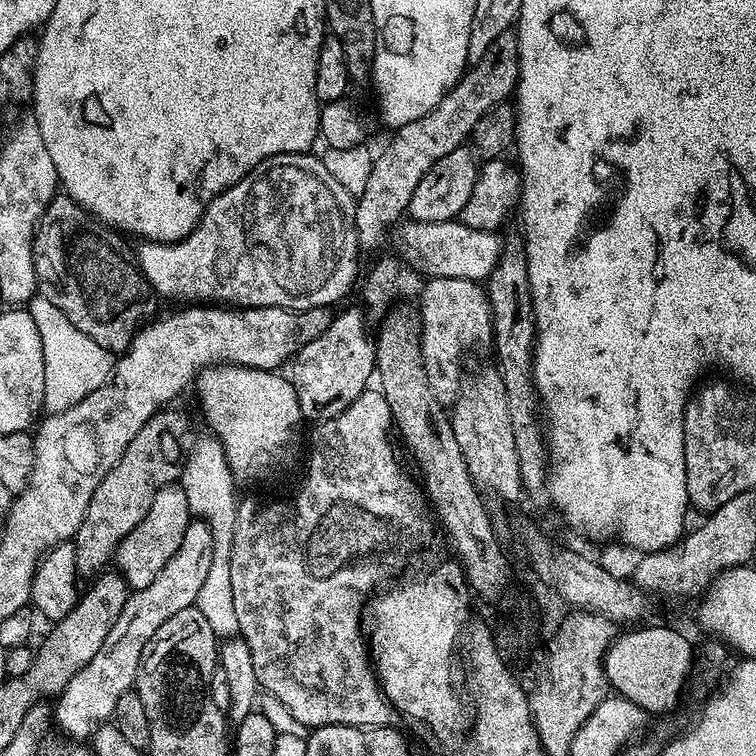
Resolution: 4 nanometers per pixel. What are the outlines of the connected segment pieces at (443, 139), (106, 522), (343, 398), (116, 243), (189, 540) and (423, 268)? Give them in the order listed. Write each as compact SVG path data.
M509 30L498 34L494 38L494 43L490 45L490 50L482 54L482 58L471 61L464 73L460 75L460 80L453 88L430 110L430 114L422 114L422 118L408 122L393 131L393 136L383 148L382 152L373 159L370 177L366 180L366 186L360 196L356 198L354 206L354 235L358 241L359 247L372 248L379 242L384 234L384 230L401 215L405 215L409 203L413 198L413 192L417 189L418 182L425 176L426 170L438 162L438 158L446 158L450 150L461 147L471 137L474 126L486 110L494 106L505 103L515 93L518 74L520 73L520 63L518 62L518 38L515 31Z
M161 410L155 412L134 434L134 442L126 446L122 458L98 482L98 490L94 490L94 498L90 498L90 506L86 506L86 518L82 518L82 526L78 526L74 537L76 545L76 570L81 577L92 578L105 567L104 564L113 559L116 547L146 518L150 510L150 502L158 494L160 488L167 484L177 483L182 471L182 448L180 443L187 441L188 420L180 412Z
M348 308L340 313L337 311L326 330L318 334L314 342L306 342L306 346L298 349L291 361L290 382L294 386L300 414L305 421L319 422L338 415L369 387L371 380L368 379L373 379L376 371L376 346L373 337L368 337L369 325L365 313L357 308Z
M58 194L46 206L32 243L39 295L54 302L54 306L58 306L58 310L62 310L62 314L66 314L66 318L70 318L70 322L74 322L74 326L82 330L82 334L94 338L98 346L113 354L127 352L138 329L153 315L151 312L158 303L150 282L140 273L130 252L124 249L120 240L123 240L121 233L101 224L68 195Z
M199 518L189 520L186 526L186 538L182 538L182 546L174 550L174 558L162 566L162 574L150 582L150 586L135 589L129 595L126 606L122 606L122 614L118 614L118 622L114 622L114 630L106 634L106 642L102 642L102 650L70 678L54 704L55 721L69 732L76 742L87 741L101 724L111 721L114 706L118 706L118 698L122 694L133 691L136 682L136 671L140 668L140 659L146 646L152 643L154 634L158 634L165 622L170 622L178 610L186 610L195 605L198 590L202 590L206 582L206 573L210 570L214 538L210 534L208 524Z
M453 218L442 222L408 222L404 228L403 259L417 272L431 278L466 278L477 282L487 281L496 269L500 257L502 240L496 232L470 230Z

